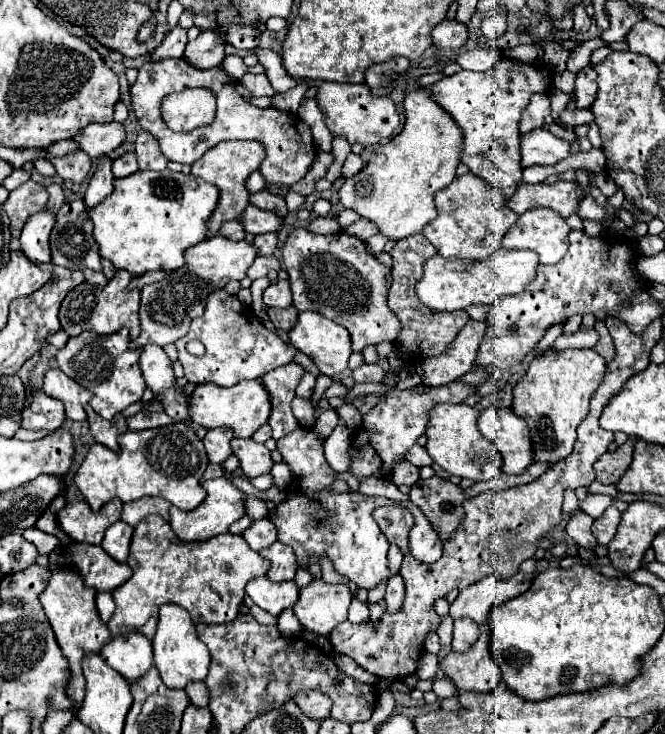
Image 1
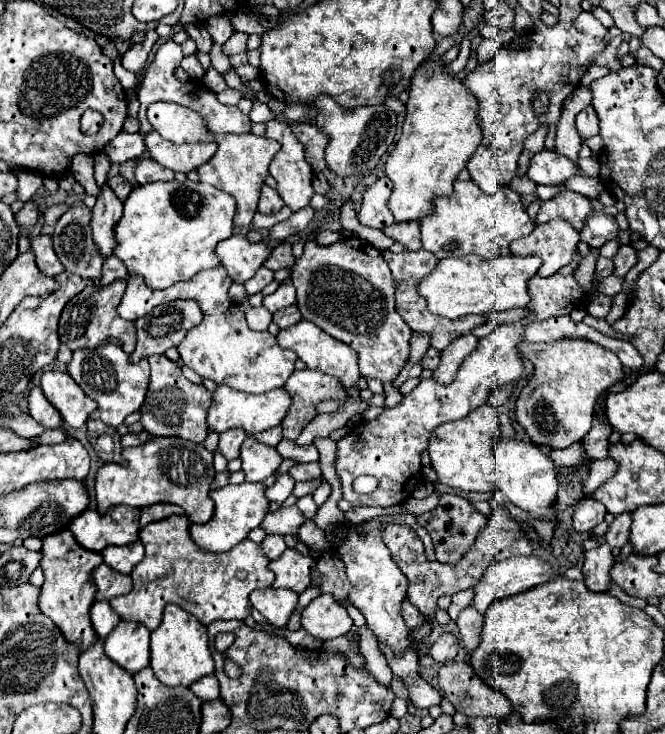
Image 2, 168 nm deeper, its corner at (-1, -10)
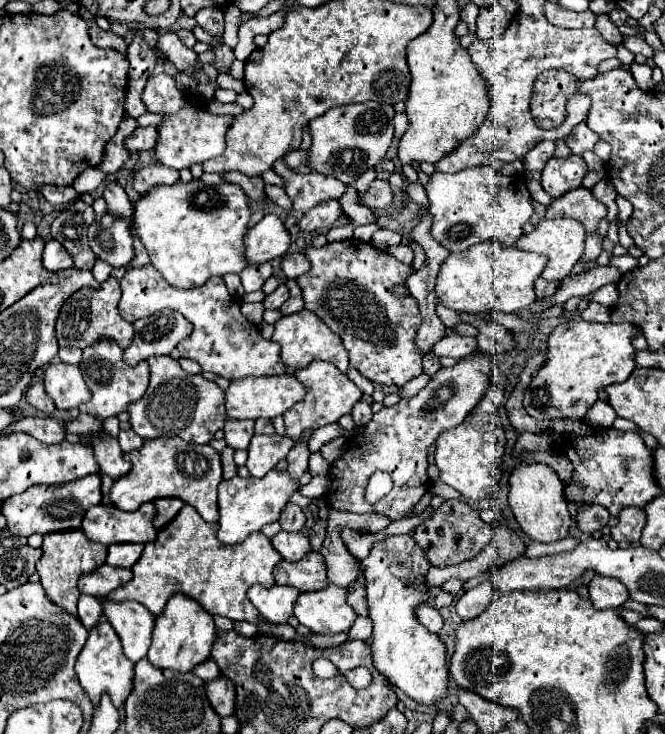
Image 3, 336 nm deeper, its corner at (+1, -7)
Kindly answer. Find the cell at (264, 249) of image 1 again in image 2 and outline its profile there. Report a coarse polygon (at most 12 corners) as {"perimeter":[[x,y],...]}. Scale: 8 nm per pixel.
{"perimeter":[[289,244],[273,248],[265,266],[273,272],[293,268],[293,256]]}

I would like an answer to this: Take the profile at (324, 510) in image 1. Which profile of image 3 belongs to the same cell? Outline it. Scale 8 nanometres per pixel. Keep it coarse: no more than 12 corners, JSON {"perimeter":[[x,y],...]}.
{"perimeter":[[413,535],[361,567],[377,671],[417,703],[447,693],[445,645],[415,617],[431,567]]}

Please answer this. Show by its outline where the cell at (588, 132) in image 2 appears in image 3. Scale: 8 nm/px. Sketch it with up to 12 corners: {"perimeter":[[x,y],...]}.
{"perimeter":[[585,121],[569,133],[565,141],[573,153],[593,149],[597,133]]}

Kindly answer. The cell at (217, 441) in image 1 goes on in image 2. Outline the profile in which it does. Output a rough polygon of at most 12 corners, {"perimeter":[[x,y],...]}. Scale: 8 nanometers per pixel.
{"perimeter":[[231,428],[219,438],[219,452],[227,460],[239,458],[247,434]]}

